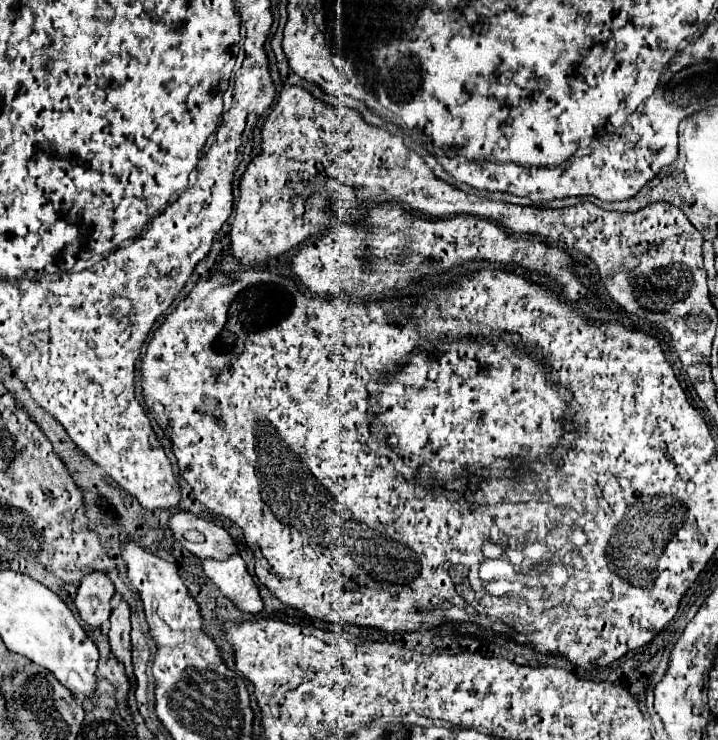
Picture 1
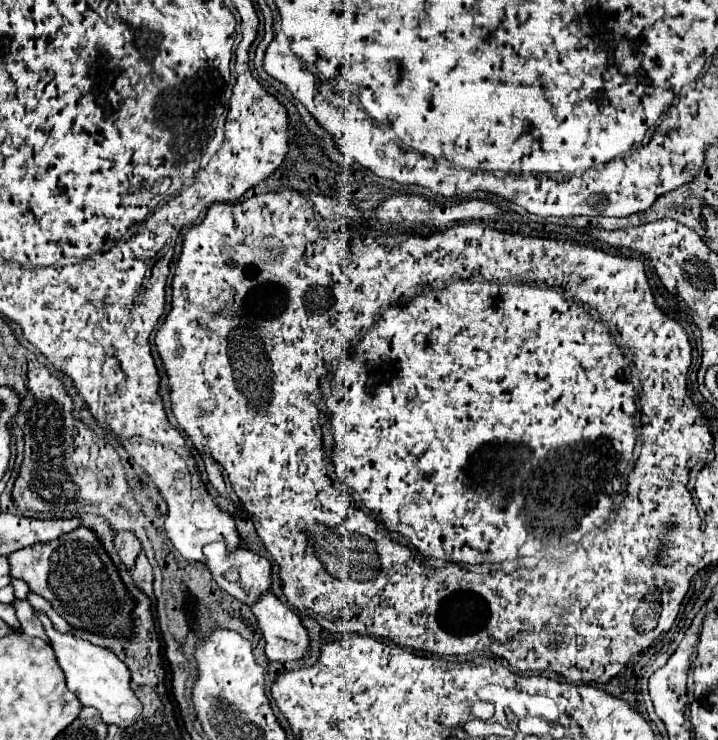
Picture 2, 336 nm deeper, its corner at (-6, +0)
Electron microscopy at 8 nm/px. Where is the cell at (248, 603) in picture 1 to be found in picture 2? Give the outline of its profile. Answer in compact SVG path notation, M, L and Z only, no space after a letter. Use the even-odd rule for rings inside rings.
M265 593L253 607L253 615L267 641L265 653L271 661L293 661L309 657L309 635L301 619L273 593Z

